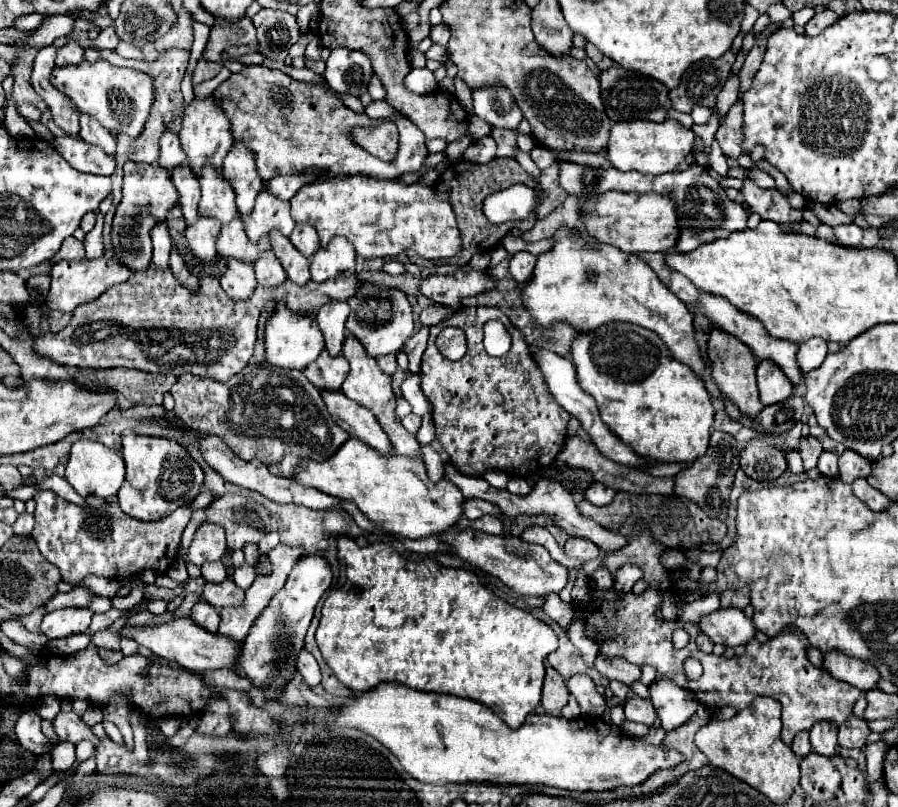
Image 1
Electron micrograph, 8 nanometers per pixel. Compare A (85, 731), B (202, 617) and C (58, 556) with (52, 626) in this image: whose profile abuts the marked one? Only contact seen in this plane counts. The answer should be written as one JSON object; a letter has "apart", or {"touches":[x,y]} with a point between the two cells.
{"A":"apart","B":"apart","C":"apart"}

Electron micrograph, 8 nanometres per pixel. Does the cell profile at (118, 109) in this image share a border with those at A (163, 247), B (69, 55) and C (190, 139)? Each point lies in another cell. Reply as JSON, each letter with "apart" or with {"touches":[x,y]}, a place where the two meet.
{"A":"apart","B":{"touches":[69,64]},"C":"apart"}

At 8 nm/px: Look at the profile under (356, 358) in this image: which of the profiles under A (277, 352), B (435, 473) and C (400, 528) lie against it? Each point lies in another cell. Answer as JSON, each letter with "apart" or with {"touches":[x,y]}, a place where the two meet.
{"A":"apart","B":{"touches":[421,452]},"C":{"touches":[409,456]}}

